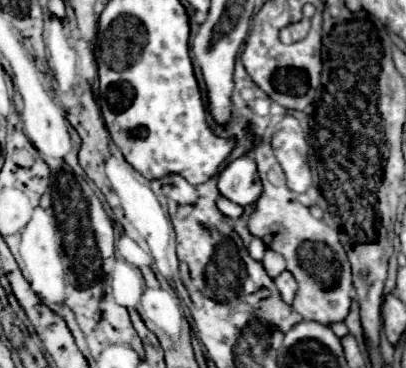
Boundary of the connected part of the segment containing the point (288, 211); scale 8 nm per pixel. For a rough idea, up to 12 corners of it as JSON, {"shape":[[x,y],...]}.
{"shape":[[251,149],[263,185],[249,233],[287,261],[293,309],[323,325],[351,307],[339,233],[285,185],[275,153]]}

